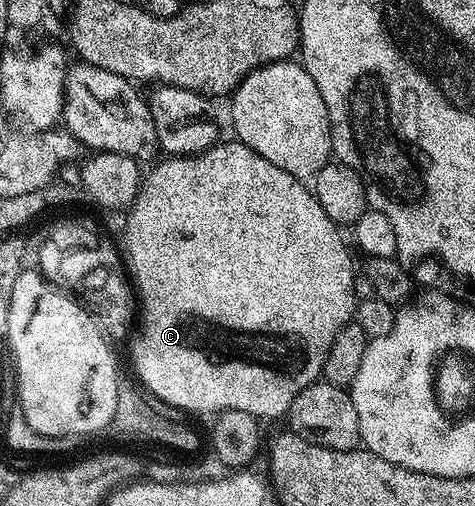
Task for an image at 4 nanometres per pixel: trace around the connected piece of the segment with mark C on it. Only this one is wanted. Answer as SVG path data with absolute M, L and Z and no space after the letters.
M217 142L204 152L199 152L196 155L173 155L171 158L161 159L152 169L157 168L154 169L149 176L147 173L147 175L143 177L136 201L132 204L131 208L127 209L128 229L124 232L124 244L128 247L129 269L127 268L127 271L130 273L130 280L134 285L135 295L138 297L138 328L140 324L141 332L141 336L132 344L132 368L136 371L132 372L134 373L135 379L139 381L148 392L149 390L152 391L162 403L169 404L172 408L181 408L184 412L212 412L211 414L229 412L230 410L242 410L246 414L250 414L251 416L259 418L261 421L267 422L267 420L274 419L275 416L283 417L285 413L287 413L288 407L294 402L294 398L298 398L298 394L302 394L302 390L306 390L306 386L315 384L321 379L324 371L324 363L330 354L330 348L334 346L334 340L338 338L340 331L353 319L358 303L354 283L358 272L357 269L352 269L352 256L348 253L348 244L344 241L343 234L340 233L343 232L341 225L335 224L335 222L325 214L322 206L316 201L316 193L312 191L311 187L309 187L305 181L286 174L286 170L278 170L278 166L274 166L274 162L266 162L266 158L262 158L262 154L250 150L250 146L239 142L231 143L232 144L224 144L224 142Z

